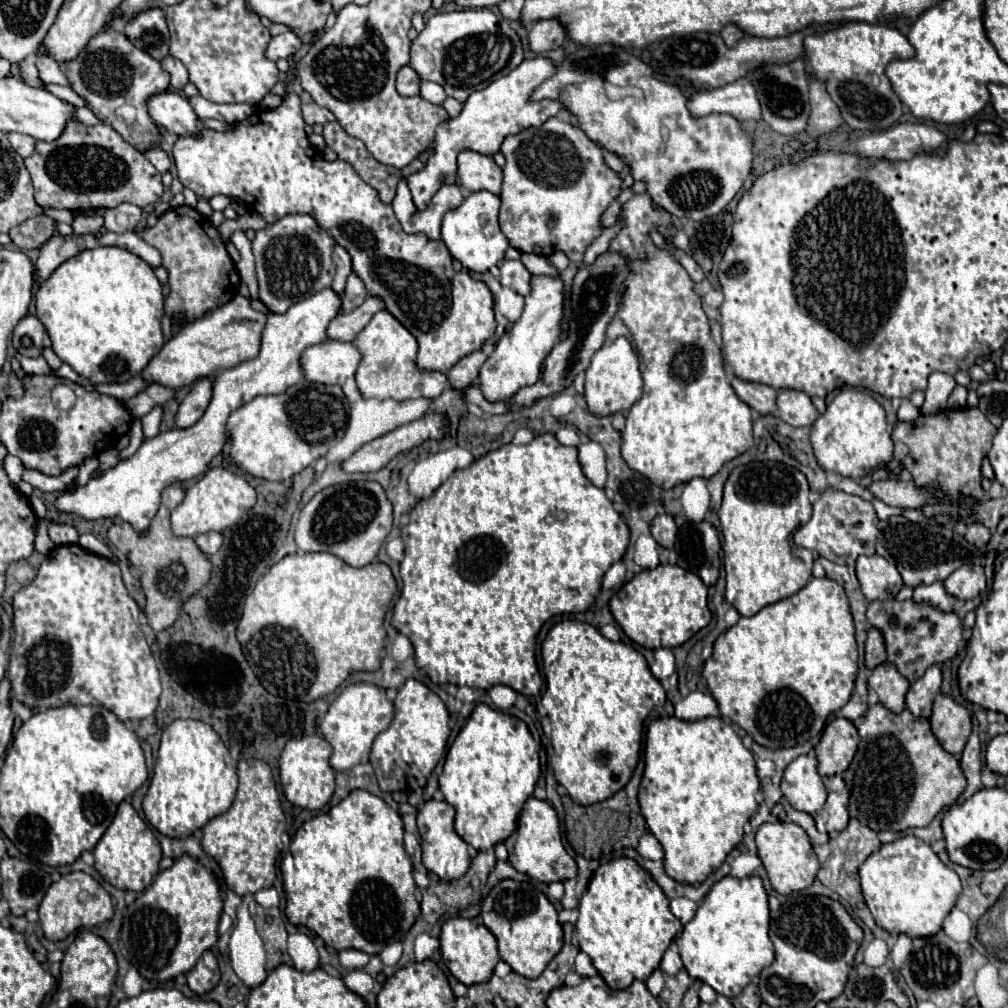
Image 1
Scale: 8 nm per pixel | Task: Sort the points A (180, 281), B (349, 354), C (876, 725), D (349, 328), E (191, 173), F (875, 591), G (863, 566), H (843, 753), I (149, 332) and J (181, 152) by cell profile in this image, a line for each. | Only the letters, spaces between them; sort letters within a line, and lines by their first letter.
A
B
C
D
E J
F G
H
I

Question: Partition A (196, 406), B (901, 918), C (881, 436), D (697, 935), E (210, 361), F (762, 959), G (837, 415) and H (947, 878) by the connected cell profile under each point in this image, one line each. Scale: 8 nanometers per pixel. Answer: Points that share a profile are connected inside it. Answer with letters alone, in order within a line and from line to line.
A
B H
C G
D F
E

